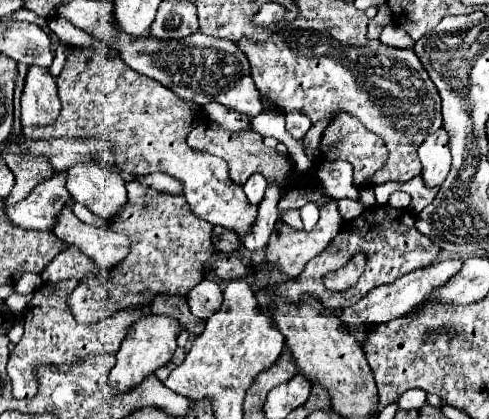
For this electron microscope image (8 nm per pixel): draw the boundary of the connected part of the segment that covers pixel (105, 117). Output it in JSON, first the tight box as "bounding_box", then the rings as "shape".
{"bounding_box":[22,47,258,235],"shape":[[[70,47],[70,49],[66,49],[66,57],[68,57],[68,53],[74,53],[74,55],[66,61],[62,73],[58,75],[58,93],[60,93],[60,103],[62,103],[62,111],[60,111],[58,119],[54,121],[54,125],[22,127],[24,137],[34,137],[34,139],[106,137],[116,143],[114,163],[122,171],[134,173],[134,175],[148,175],[154,171],[162,171],[162,173],[178,179],[184,185],[184,197],[198,219],[204,219],[212,225],[232,229],[238,235],[244,235],[250,231],[252,221],[258,217],[258,207],[250,205],[242,187],[230,181],[226,161],[220,157],[214,157],[214,155],[206,155],[202,151],[194,151],[186,145],[186,135],[204,117],[202,107],[198,107],[198,111],[196,111],[194,101],[182,101],[174,91],[166,89],[158,81],[132,71],[128,65],[124,65],[122,59],[108,57],[108,53],[104,49]]]}

